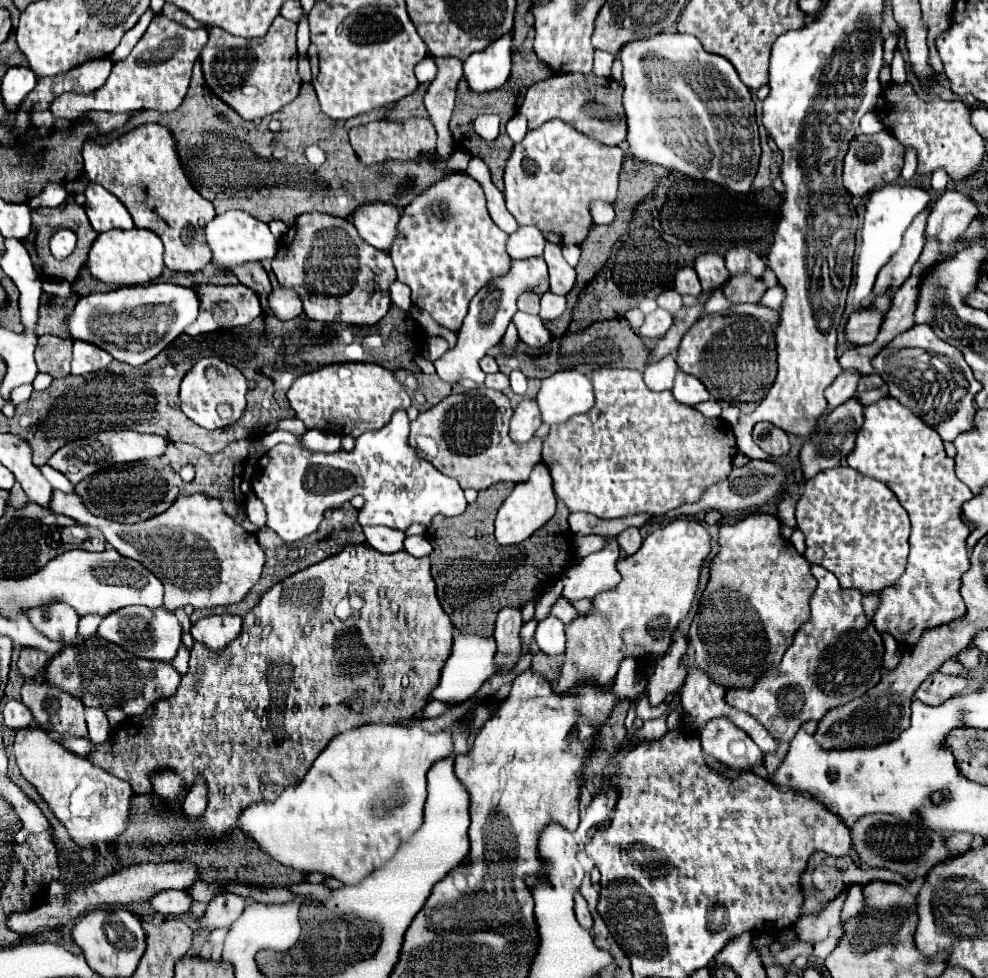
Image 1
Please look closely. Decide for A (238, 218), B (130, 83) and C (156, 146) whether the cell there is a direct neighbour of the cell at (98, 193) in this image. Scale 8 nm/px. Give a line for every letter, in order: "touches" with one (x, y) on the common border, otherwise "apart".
A: apart
B: apart
C: touches (118, 200)

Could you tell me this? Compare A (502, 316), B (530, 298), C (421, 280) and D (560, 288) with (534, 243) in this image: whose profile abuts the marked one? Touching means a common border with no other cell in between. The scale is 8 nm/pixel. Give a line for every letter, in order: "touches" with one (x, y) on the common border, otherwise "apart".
A: touches (527, 258)
B: apart
C: touches (506, 248)
D: touches (544, 249)

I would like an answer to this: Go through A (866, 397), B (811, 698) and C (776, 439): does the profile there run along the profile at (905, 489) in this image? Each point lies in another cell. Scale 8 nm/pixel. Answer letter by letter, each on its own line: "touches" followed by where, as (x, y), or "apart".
A: touches (876, 401)
B: touches (874, 626)
C: apart

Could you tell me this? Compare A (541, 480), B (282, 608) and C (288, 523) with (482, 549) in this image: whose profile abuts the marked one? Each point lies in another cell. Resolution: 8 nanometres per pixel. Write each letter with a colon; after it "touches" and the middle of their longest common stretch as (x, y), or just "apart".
A: touches (511, 544)
B: touches (438, 597)
C: touches (448, 516)

